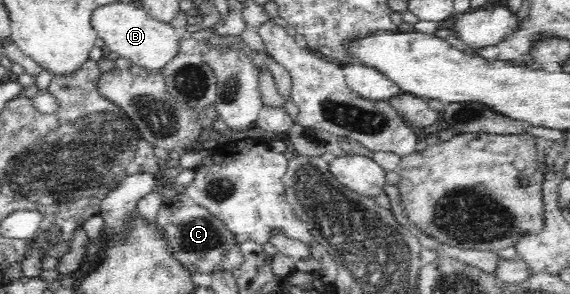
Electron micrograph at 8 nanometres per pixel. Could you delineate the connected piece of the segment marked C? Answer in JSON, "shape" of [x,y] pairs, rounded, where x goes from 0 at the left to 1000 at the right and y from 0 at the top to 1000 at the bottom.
{"shape":[[[328,660],[288,673],[272,752],[279,779],[289,789],[307,878],[340,932],[367,932],[375,918],[409,925],[428,888],[416,799],[400,779],[386,738],[342,690]]]}

